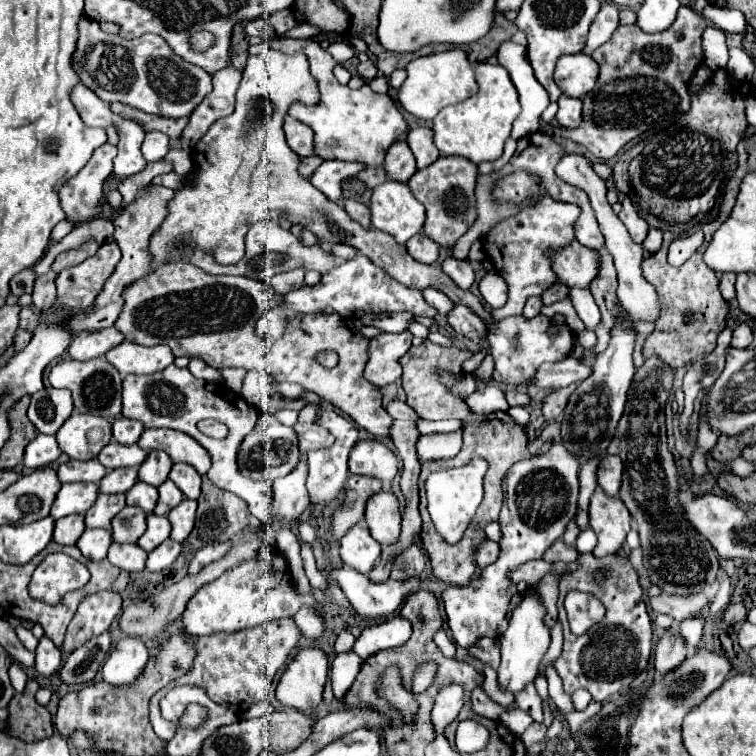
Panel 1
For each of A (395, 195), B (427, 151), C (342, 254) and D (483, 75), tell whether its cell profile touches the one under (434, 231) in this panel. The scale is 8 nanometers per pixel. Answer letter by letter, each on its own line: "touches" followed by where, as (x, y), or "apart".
A: touches (420, 202)
B: touches (430, 163)
C: apart
D: touches (460, 156)

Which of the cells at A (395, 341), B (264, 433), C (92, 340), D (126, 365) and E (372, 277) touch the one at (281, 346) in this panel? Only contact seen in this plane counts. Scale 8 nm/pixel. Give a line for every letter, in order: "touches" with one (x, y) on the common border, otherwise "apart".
A: touches (364, 367)
B: apart
C: touches (120, 332)
D: touches (152, 345)
E: touches (286, 321)

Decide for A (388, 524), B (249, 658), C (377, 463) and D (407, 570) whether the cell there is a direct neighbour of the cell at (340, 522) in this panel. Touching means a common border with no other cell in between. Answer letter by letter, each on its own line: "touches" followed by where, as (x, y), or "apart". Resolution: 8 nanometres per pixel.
A: touches (367, 500)
B: apart
C: touches (369, 477)
D: apart

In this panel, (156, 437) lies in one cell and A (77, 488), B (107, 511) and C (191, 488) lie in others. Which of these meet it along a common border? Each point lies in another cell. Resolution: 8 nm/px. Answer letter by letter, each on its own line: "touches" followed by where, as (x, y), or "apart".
A: apart
B: apart
C: touches (189, 465)

